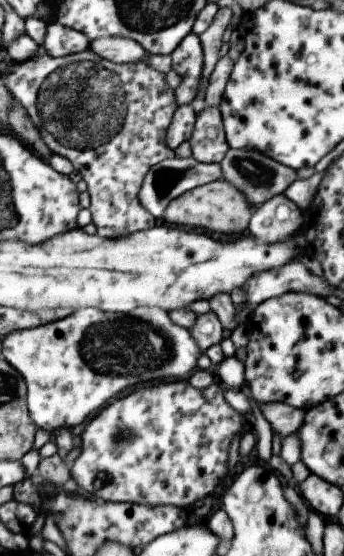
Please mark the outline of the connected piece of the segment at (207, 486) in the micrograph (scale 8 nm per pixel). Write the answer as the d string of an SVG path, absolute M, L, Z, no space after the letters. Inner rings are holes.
M214 380L209 387L205 389L193 388L188 381L167 381L159 382L151 385L149 388L141 389L141 391L134 391L129 393L127 397L121 397L109 403L93 416L90 421L83 427L80 433L81 444L79 446L81 452L71 463L69 469L70 478L93 497L99 497L103 501L115 501L123 503L137 503L137 505L147 505L148 507L155 507L155 505L173 505L188 511L197 504L205 502L209 494L214 494L220 483L218 482L221 473L224 472L224 467L227 465L227 449L229 443L235 435L241 434L243 430L247 429L243 416L236 410L233 410L223 398L223 391L219 388L219 382Z

